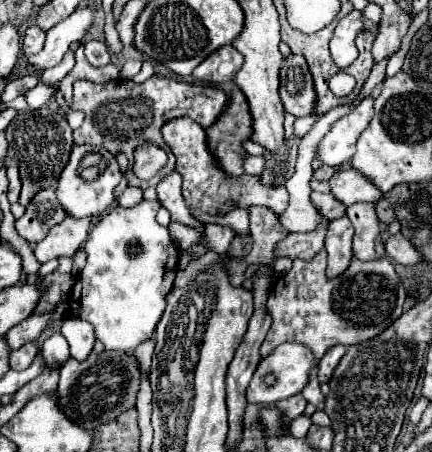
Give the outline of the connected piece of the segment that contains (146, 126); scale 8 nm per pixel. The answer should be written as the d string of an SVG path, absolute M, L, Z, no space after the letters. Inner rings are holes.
M153 75L145 83L133 83L133 81L109 81L109 83L91 83L91 81L75 81L73 85L73 99L69 101L69 109L83 111L85 121L79 129L73 131L73 145L97 145L107 149L109 153L125 153L129 159L129 167L125 171L127 183L139 189L147 189L151 183L139 181L133 175L133 151L141 143L155 143L165 149L161 127L177 117L191 117L201 127L209 127L213 123L213 117L225 109L225 101L229 97L221 89L203 87L203 85L191 85L173 81L163 75Z

